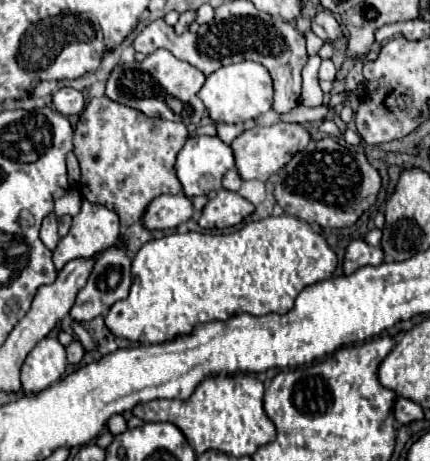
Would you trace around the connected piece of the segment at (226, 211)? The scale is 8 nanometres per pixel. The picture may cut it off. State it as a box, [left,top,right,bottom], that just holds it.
[199,189,255,229]

